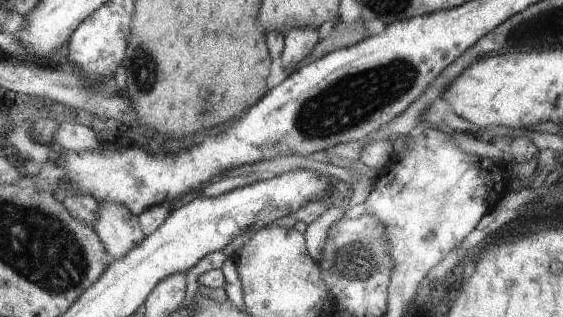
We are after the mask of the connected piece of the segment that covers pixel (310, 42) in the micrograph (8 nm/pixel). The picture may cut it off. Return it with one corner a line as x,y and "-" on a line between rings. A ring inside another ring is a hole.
294,28
284,37
284,50
280,57
283,72
290,72
308,57
318,43
318,30
314,28

